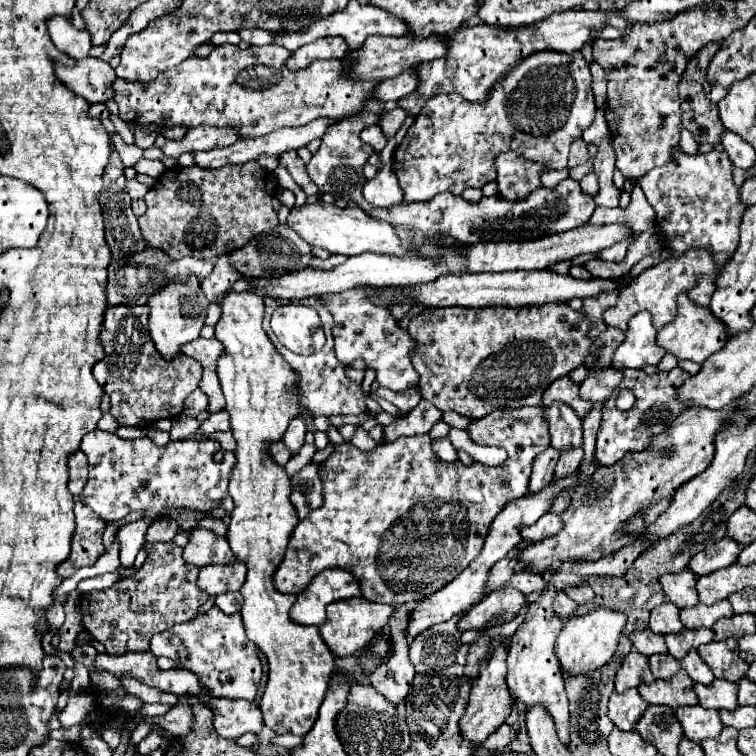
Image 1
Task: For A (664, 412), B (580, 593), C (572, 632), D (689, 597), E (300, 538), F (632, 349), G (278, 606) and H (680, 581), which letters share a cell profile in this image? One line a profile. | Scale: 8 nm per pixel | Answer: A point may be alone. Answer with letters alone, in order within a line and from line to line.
A
B
C
D H
E
F
G

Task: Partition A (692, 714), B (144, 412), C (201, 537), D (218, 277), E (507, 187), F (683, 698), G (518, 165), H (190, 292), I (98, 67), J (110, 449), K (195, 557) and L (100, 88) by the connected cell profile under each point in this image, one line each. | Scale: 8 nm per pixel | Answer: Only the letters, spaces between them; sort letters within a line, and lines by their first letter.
A
B
C K
D
E G
F
H
I L
J

